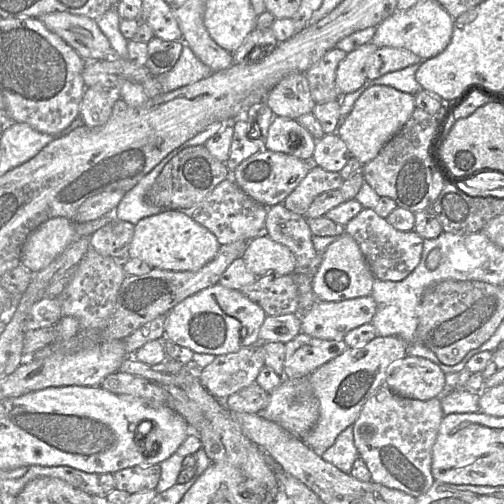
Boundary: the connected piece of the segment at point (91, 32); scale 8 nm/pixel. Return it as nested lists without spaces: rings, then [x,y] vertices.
[[[59,11],[44,14],[39,19],[48,30],[71,46],[82,59],[113,59],[115,51],[95,20]]]

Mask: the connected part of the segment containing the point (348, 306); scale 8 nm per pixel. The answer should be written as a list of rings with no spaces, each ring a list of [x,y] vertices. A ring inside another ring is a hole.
[[[371,295],[339,302],[316,301],[313,307],[301,315],[301,332],[324,340],[342,340],[351,330],[371,323],[376,313],[376,302]]]

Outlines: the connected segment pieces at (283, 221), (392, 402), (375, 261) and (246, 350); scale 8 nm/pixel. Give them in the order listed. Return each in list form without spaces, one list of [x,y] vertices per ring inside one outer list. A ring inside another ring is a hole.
[[[283,203],[267,210],[264,234],[290,249],[296,270],[313,273],[320,262],[320,254],[312,243],[312,232],[305,216],[288,210]]]
[[[385,385],[379,387],[366,401],[353,424],[354,444],[371,473],[371,481],[415,498],[428,492],[435,482],[431,471],[432,448],[443,418],[440,397],[421,401],[400,396]]]
[[[363,208],[345,226],[344,233],[349,234],[358,243],[374,277],[383,281],[401,281],[419,264],[423,250],[423,238],[414,230],[399,231],[374,209]]]
[[[263,343],[243,346],[239,351],[216,356],[213,362],[199,370],[199,380],[204,388],[216,399],[224,401],[231,394],[256,382],[265,363]]]

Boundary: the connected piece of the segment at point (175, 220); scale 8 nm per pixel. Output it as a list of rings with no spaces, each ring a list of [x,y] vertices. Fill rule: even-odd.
[[[166,210],[162,213],[141,219],[134,225],[133,239],[131,241],[127,258],[137,258],[152,268],[171,271],[197,271],[210,262],[217,254],[220,244],[215,235],[197,223],[181,210]]]

